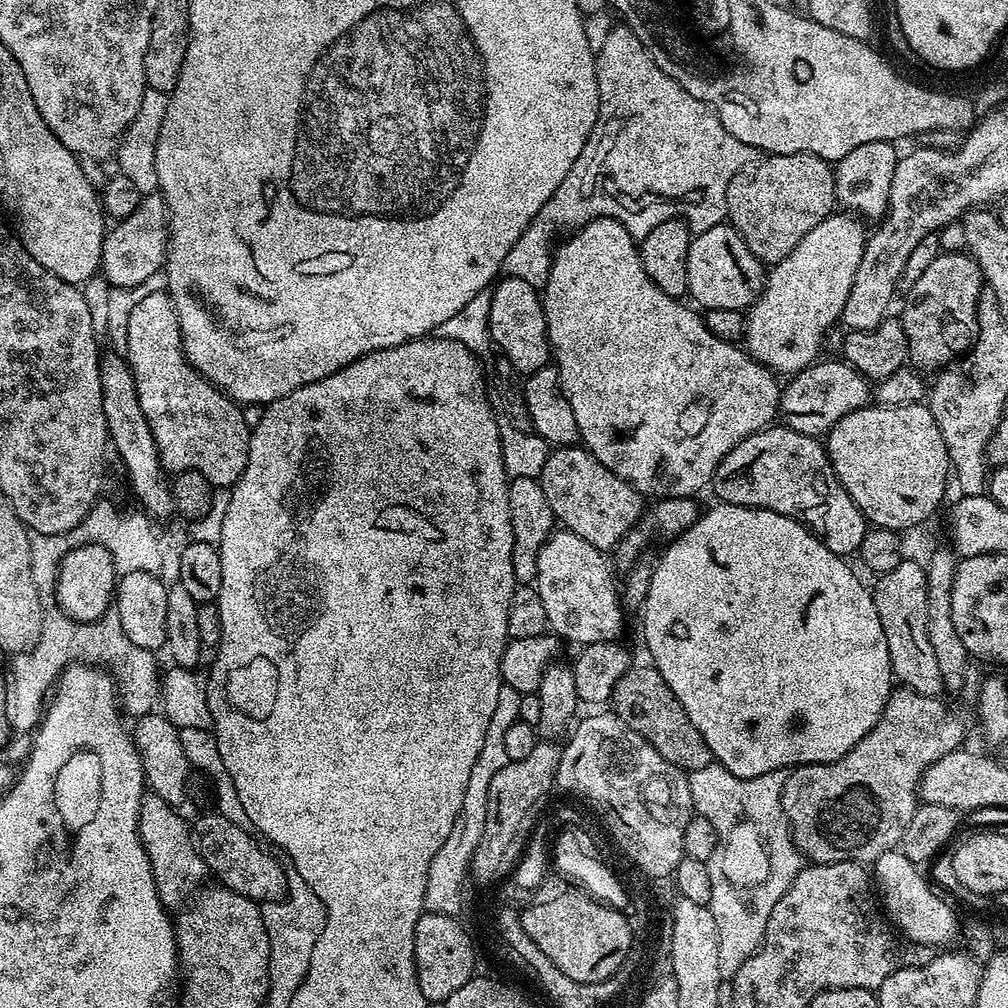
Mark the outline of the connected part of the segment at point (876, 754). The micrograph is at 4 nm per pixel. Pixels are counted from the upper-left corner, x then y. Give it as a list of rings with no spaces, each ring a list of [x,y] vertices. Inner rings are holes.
[[[897,687],[880,715],[880,721],[841,760],[829,764],[802,764],[788,772],[782,790],[782,810],[792,829],[796,847],[813,864],[833,864],[853,860],[871,865],[882,854],[899,845],[906,826],[917,819],[918,789],[924,772],[939,756],[957,751],[968,728],[960,716],[947,712],[934,696],[923,696],[913,688]]]

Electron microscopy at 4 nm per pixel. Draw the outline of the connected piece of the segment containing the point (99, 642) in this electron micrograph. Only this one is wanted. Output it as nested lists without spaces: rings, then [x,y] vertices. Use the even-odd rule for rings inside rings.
[[[60,610],[45,615],[40,640],[27,654],[21,655],[12,664],[10,687],[7,689],[6,718],[13,733],[28,732],[39,725],[46,697],[53,691],[61,672],[69,664],[91,664],[103,666],[118,685],[118,696],[122,708],[132,718],[147,716],[153,711],[154,701],[161,695],[161,673],[156,673],[157,653],[151,648],[139,648],[126,638],[115,610],[108,610],[92,623],[77,623]]]

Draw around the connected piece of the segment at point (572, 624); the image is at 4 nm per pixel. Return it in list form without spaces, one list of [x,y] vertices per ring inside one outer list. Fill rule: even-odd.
[[[567,530],[553,531],[538,556],[534,587],[546,605],[548,627],[565,641],[573,640],[576,646],[621,639],[626,612],[617,585],[612,585],[612,568],[604,556],[607,555],[590,546],[586,538]]]

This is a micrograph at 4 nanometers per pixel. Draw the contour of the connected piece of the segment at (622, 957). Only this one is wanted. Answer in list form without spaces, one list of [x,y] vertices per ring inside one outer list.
[[[583,890],[572,891],[576,892],[560,892],[549,900],[529,903],[519,913],[522,928],[567,977],[577,982],[600,983],[611,978],[629,959],[631,922],[621,909],[612,908]]]

